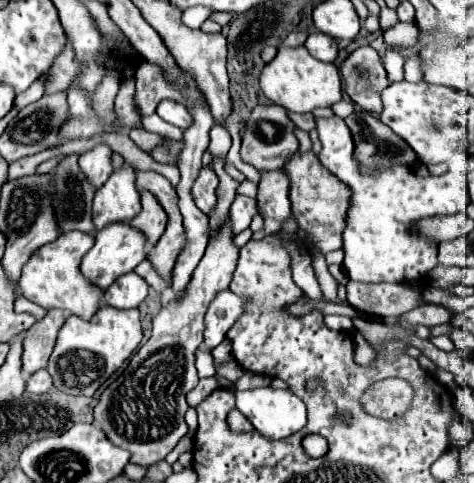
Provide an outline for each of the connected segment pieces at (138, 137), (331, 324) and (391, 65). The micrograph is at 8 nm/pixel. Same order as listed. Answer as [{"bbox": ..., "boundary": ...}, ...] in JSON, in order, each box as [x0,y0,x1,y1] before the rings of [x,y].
[{"bbox":[128,130,162,152],"boundary":[[[132,130],[130,134],[128,134],[132,140],[134,140],[134,144],[138,146],[138,148],[142,148],[144,152],[150,152],[150,150],[154,150],[154,148],[158,148],[160,144],[162,144],[162,136],[152,136],[152,134],[148,134],[148,132],[142,132],[142,130]]]},{"bbox":[324,314,352,330],"boundary":[[[326,314],[324,324],[332,330],[352,330],[352,320],[346,316],[336,316],[336,314]]]},{"bbox":[384,50,404,82],"boundary":[[[388,50],[386,56],[384,56],[384,68],[386,68],[386,74],[388,74],[388,80],[390,82],[400,82],[404,80],[404,72],[402,72],[402,66],[404,66],[404,58],[398,50]]]}]

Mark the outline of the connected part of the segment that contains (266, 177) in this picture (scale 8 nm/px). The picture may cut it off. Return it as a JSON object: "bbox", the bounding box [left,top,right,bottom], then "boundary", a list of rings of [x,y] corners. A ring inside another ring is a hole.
{"bbox":[254,170,292,240],"boundary":[[[282,170],[260,172],[258,210],[264,218],[264,232],[254,232],[254,240],[260,240],[272,232],[280,232],[282,224],[290,218],[292,212],[288,198],[288,176],[284,176]]]}

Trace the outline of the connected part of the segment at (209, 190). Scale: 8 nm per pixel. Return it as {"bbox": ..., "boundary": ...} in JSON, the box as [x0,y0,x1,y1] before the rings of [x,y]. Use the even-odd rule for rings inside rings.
{"bbox":[192,166,218,214],"boundary":[[[210,166],[202,168],[200,176],[194,182],[192,196],[194,196],[196,206],[204,214],[208,214],[216,206],[216,188],[218,188],[218,176],[216,176],[216,172]]]}

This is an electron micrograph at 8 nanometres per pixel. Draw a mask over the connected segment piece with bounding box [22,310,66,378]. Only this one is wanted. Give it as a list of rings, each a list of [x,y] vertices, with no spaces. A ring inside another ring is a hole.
[[[48,310],[44,320],[38,320],[32,328],[24,332],[24,354],[22,354],[22,368],[24,376],[28,378],[40,368],[46,368],[48,358],[52,354],[56,334],[62,328],[66,316],[62,310]]]

